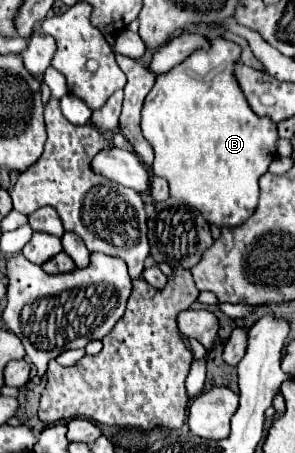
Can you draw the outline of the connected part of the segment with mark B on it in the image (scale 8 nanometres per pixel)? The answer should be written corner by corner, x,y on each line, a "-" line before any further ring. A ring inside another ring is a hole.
220,37
210,39
210,49
198,49
198,51
194,51
188,59
184,59
172,71
168,71
166,75
156,77
156,85
148,93
148,97
144,101
144,107
142,107
142,133
150,141
150,145
154,147
154,153
156,153
156,159
154,159
154,165
152,165
154,175
164,177
170,183
170,197
180,199
180,201
186,201
188,205
196,207
204,215
204,219
208,223
214,223
218,227
222,227
222,225
236,227
236,225
244,223
252,215
252,211
256,209
256,203
258,203
258,179
268,171
268,165
276,157
276,141
278,141
276,125
272,125
272,121
268,117
258,117
254,111
250,111
250,107
248,107
248,103
246,103
244,93
240,91
240,87
232,87
232,63
236,63
238,57
240,57
240,47
236,43
224,41

